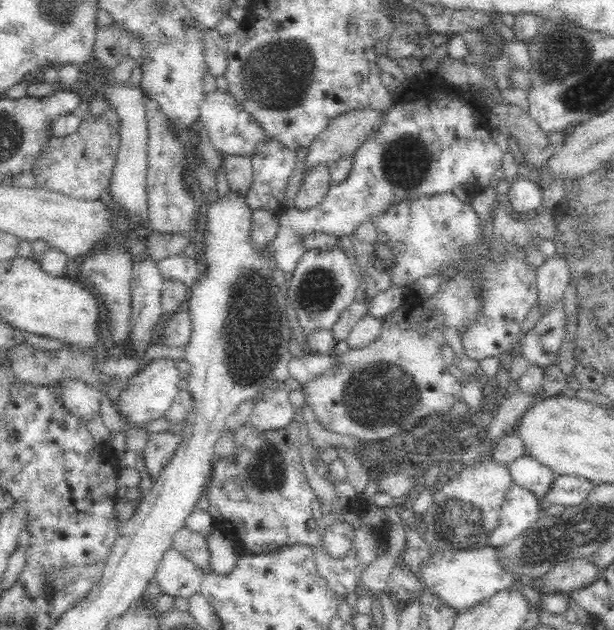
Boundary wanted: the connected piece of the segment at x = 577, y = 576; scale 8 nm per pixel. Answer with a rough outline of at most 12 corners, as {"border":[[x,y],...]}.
{"border":[[589,559],[562,560],[530,587],[546,598],[574,592],[597,577]]}

